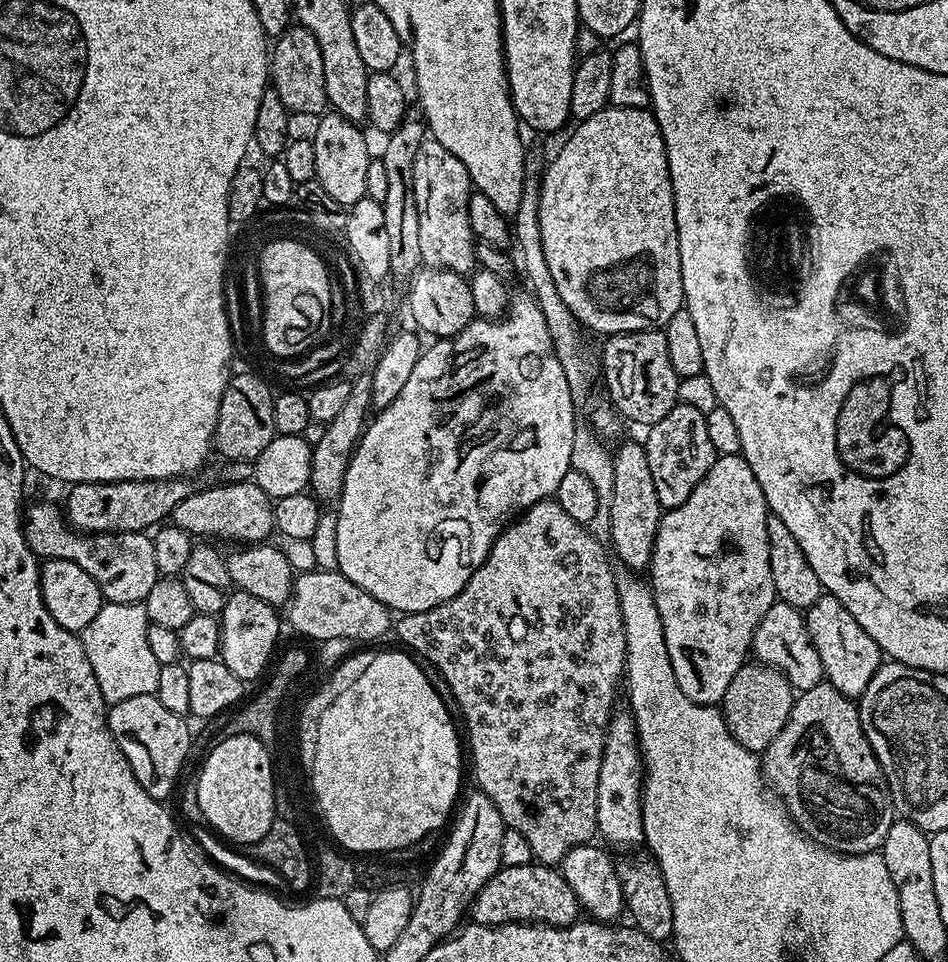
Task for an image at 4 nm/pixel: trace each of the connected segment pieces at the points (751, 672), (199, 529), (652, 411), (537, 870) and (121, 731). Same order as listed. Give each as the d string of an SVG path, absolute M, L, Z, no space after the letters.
M746 662L734 674L730 686L726 686L726 694L722 701L724 721L732 737L746 750L757 754L768 751L768 747L782 734L782 726L790 718L790 710L794 706L797 693L792 684L776 668L759 662Z
M220 482L217 485L217 488L204 488L201 492L194 490L190 498L182 498L182 502L174 506L171 523L196 538L225 536L228 540L236 540L232 542L240 546L267 541L271 537L268 535L274 532L274 500L254 482Z
M663 331L622 332L618 336L607 337L604 343L604 384L608 387L607 399L625 421L651 426L657 424L678 402L676 391L681 381L674 366L670 366L670 353L666 351L666 338Z
M533 862L526 866L501 867L479 891L470 906L471 919L480 925L549 924L565 928L576 923L582 909L574 890L555 867Z
M156 695L126 698L108 708L108 729L118 742L118 750L126 754L126 762L130 762L130 770L134 770L134 778L138 778L142 790L161 802L167 801L167 796L175 790L176 779L184 768L184 759L187 758L188 747L192 744L192 736L184 722L184 716L170 714L170 710L166 710L166 706L158 702Z

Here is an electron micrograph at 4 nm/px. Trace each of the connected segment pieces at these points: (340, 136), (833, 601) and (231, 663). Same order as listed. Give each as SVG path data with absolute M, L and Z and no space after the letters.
M329 111L315 121L316 133L310 136L314 146L314 166L318 183L324 187L338 203L350 206L368 195L366 190L366 166L374 159L368 153L368 140L360 133L359 123L347 120L338 113Z
M822 594L814 606L806 610L808 633L814 642L814 650L818 650L818 658L822 658L824 680L833 684L839 692L853 698L859 698L870 686L870 678L880 668L882 653L880 647L854 622L850 610L838 602L838 598Z
M233 591L226 606L218 614L220 622L220 655L218 659L238 678L245 682L256 680L265 675L264 667L276 648L276 639L280 636L280 620L276 617L277 609L254 598L254 594Z

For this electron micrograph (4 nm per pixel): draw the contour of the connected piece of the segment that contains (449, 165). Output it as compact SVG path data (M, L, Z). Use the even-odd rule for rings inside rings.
M425 138L414 166L414 198L418 206L418 234L421 236L422 260L429 268L446 268L468 274L476 264L477 241L472 235L468 217L470 181L468 168L445 152L437 140Z

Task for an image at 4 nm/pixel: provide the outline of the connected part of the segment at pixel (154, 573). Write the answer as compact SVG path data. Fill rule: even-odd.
M36 504L26 512L26 535L28 545L37 558L44 560L73 560L94 582L100 584L100 592L107 603L143 604L146 594L150 594L154 582L160 576L158 566L154 562L154 542L148 532L77 532L68 523L61 505Z

